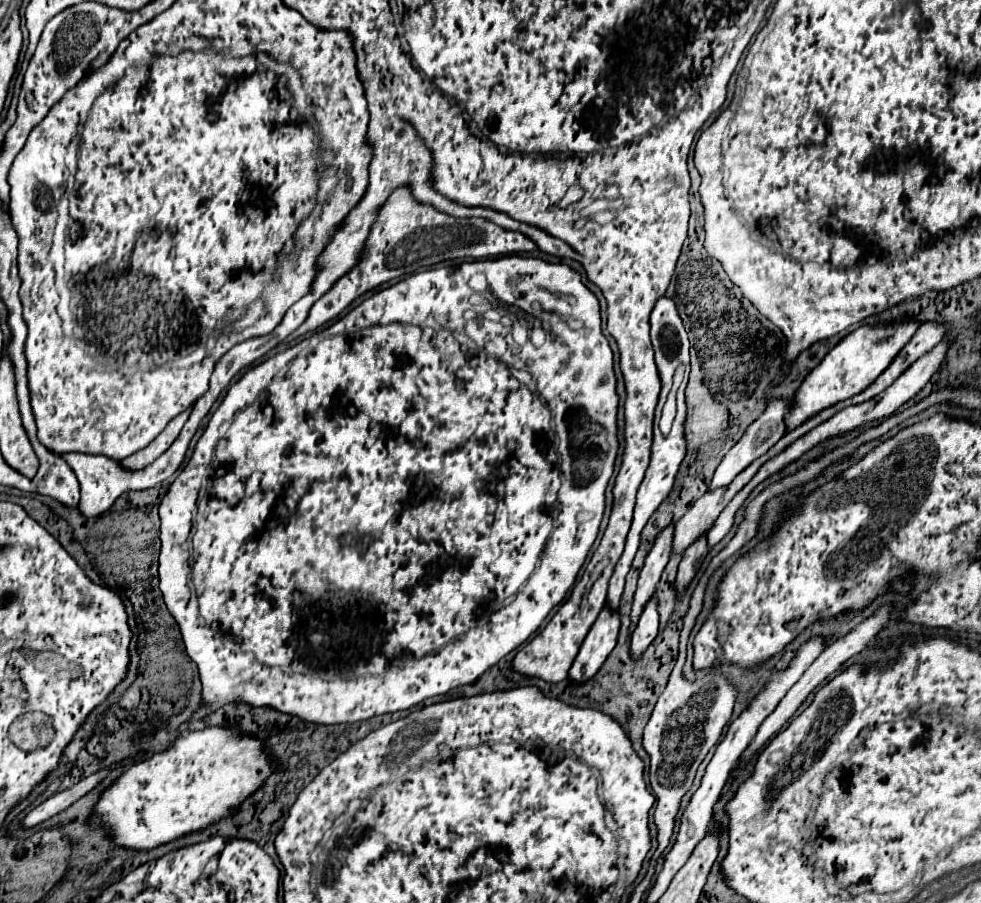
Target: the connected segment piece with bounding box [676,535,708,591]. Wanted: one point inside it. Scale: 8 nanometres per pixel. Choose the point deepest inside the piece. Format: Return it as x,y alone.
692,559

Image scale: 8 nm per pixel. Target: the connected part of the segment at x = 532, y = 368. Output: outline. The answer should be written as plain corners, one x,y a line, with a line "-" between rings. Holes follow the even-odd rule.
504,255
504,257
498,257
498,259
486,259
486,261
472,261
472,263
460,263
460,265
440,266
440,268
429,268
428,271
422,271
422,273
416,273
416,275
410,275
398,283
394,283
392,287
386,287
378,293
374,293
372,297
368,297
366,301
362,301
358,307
354,307
348,315
344,315
340,321
336,321
334,325
326,329
322,329
320,332
315,332
310,337
302,339
300,343
264,359
262,363
258,363
254,369
246,371
242,375
242,379
238,383
234,383
224,401
220,403
220,407
216,409
216,413
212,415
208,427
204,429
196,449
194,449
194,455
190,457
188,465
182,469
182,473
176,477
176,481
170,485
166,497
162,499
160,503
160,565
158,565
158,577
160,577
160,591
162,591
162,597
164,597
164,603
170,611
170,615
174,617
180,631
182,631
182,639
184,639
184,645
186,653
192,661
196,661
198,665
198,673
200,673
200,681
202,681
202,705
200,709
194,713
194,717
190,721
196,721
196,719
204,719
208,717
210,713
218,711
220,707
228,705
228,703
234,703
234,705
250,705
250,707
272,707
280,713
288,713
288,715
298,715
302,717
304,721
310,721
310,723
320,723
320,725
340,725
340,723
356,723
356,721
366,721
374,715
384,715
384,713
394,713
394,711
402,711
402,709
410,709
418,703
422,703
424,699
428,697
436,697
436,695
444,695
448,693
450,689
456,689
456,687
462,687
462,685
468,685
468,683
474,683
484,671
488,671
490,667
494,667
502,657
506,657
510,651
514,651
516,647
520,647
524,641
528,641
528,637
540,627
540,623
546,619
546,615
566,597
566,593
572,589
574,581
576,581
576,575
580,571
580,567
584,565
584,559
598,535
598,527
600,527
600,521
602,521
602,515
604,515
604,501
606,501
606,487
608,487
608,481
614,473
614,461
616,461
616,453
618,453
618,439
616,439
616,415
618,415
618,393
616,393
616,375
614,375
614,355
612,355
612,349
610,349
610,343
608,339
602,335
602,327
600,327
600,303
596,299
596,295
582,283
582,277
580,273
576,273
572,267
568,265
562,265
562,263
546,263
542,259
536,259
536,257
518,257
518,255
-
488,277
490,277
490,287
492,287
492,295
508,305
516,305
520,309
526,311
526,301
528,303
534,303
534,301
540,301
542,303
542,289
548,291
550,299
548,303
542,303
542,307
562,315
562,313
570,313
572,317
584,321
584,329
576,331
576,329
570,329
566,323
562,325
556,323
548,329
548,337
546,337
546,345
542,349
530,349
526,347
526,371
532,375
532,379
536,381
536,393
532,393
526,385
522,385
520,381
516,381
510,371
508,371
508,365
501,359
505,357
508,350
494,350
494,342
513,342
513,346
517,346
511,330
507,328
499,328
495,326
494,321
484,319
483,316
494,316
494,307
488,302
487,291
490,289
488,284
-
494,333
499,334
499,339
494,341
-
570,411
580,411
584,413
584,417
580,417
578,421
570,421
-
552,417
554,417
554,423
556,423
556,429
558,429
558,435
560,435
560,443
566,447
566,463
562,461
562,455
558,459
558,453
550,447
552,445
-
230,421
230,427
226,431
224,437
220,437
220,425
-
596,441
602,445
604,441
608,441
608,451
590,451
590,447
596,447
-
204,485
204,493
202,497
198,499
200,495
200,489
-
196,511
196,519
194,519
194,533
192,533
192,541
190,541
190,531
192,531
192,515
-
224,655
230,655
230,661
240,661
240,663
224,663
226,659
222,659

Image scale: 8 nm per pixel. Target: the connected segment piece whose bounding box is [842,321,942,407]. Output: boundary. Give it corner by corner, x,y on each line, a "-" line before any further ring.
928,321
926,325
922,325
922,329
916,331
916,335
908,341
908,345
890,363
890,369
886,369
886,373
882,373
882,377
878,377
878,381
874,381
874,385
870,385
870,389
866,389
866,393
858,393
858,397
850,397
850,401
842,401
842,407
858,405
858,403
868,401
870,397
882,393
896,377
900,377
918,357
928,353
938,341
942,341
942,325
934,325
934,321

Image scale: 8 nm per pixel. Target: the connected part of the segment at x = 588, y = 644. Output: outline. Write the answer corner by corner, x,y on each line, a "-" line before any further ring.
604,605
604,609
600,611
598,619
592,625
592,629
588,631
586,639
582,641
580,653
576,655
574,665
572,665
570,673
568,673
568,677
574,683
588,681
602,667
606,657
616,647
618,631
620,631
620,615
618,615
618,611
614,611
608,605

